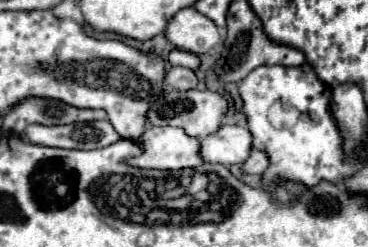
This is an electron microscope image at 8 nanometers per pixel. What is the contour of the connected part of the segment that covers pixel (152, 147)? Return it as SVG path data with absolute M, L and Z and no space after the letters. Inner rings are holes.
M148 127L140 137L140 145L144 149L144 155L128 159L126 163L142 169L184 169L204 163L200 157L200 139L186 135L182 127Z

